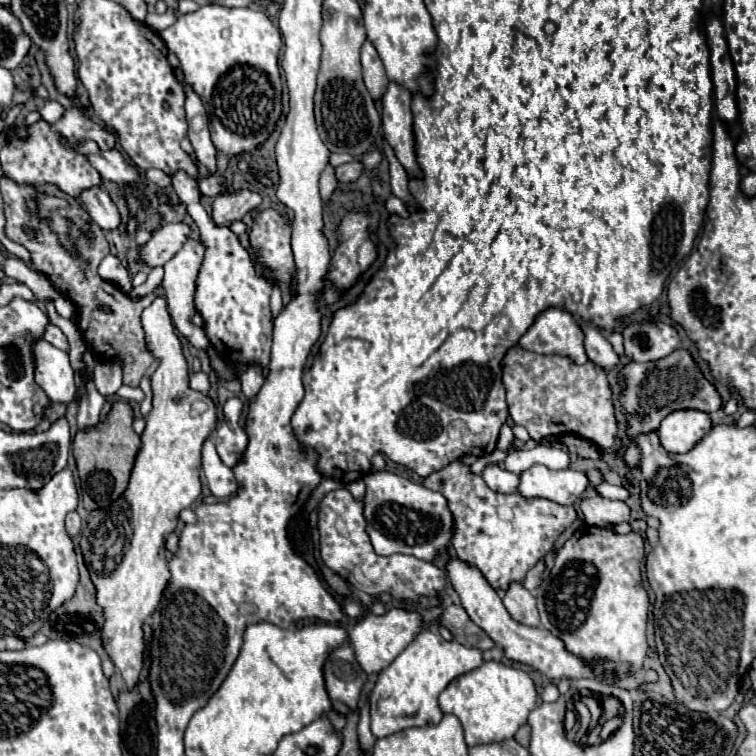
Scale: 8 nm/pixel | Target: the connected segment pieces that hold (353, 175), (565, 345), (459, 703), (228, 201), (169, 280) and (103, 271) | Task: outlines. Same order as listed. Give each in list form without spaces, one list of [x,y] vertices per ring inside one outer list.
[[[351,161],[351,163],[345,163],[345,165],[341,165],[341,167],[337,167],[335,171],[337,171],[337,181],[343,181],[343,183],[347,183],[347,181],[357,181],[359,179],[359,175],[363,173],[363,163],[361,161]]]
[[[545,309],[535,317],[531,329],[519,339],[519,347],[533,353],[559,353],[571,357],[575,363],[585,363],[583,333],[567,311]]]
[[[487,661],[481,667],[457,677],[439,695],[441,711],[457,715],[463,723],[465,741],[469,747],[477,743],[511,739],[517,729],[527,723],[527,717],[535,709],[535,705],[537,691],[529,673],[497,661]]]
[[[231,191],[229,195],[215,197],[211,219],[219,227],[231,227],[233,221],[241,221],[259,203],[261,197],[253,191]]]
[[[187,239],[185,245],[179,249],[179,253],[175,253],[175,257],[171,257],[171,261],[167,261],[163,265],[165,269],[165,275],[163,275],[163,281],[161,281],[161,287],[165,289],[165,297],[167,297],[167,307],[169,307],[169,315],[175,323],[175,327],[187,337],[187,341],[197,347],[197,349],[209,349],[209,341],[207,341],[207,335],[203,333],[203,329],[195,327],[191,323],[191,317],[195,315],[195,303],[193,303],[193,291],[195,291],[195,279],[197,279],[197,273],[201,269],[201,261],[203,261],[203,253],[205,253],[205,247],[201,245],[201,241],[197,239]]]
[[[107,255],[107,257],[101,261],[97,273],[99,273],[99,277],[103,277],[103,281],[113,283],[113,285],[119,287],[123,293],[127,293],[127,295],[131,293],[131,289],[133,289],[133,285],[131,285],[131,277],[129,277],[125,265],[123,265],[117,257]]]

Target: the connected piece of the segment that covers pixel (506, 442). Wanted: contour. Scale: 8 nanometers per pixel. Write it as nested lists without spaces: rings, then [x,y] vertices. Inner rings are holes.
[[[505,423],[505,425],[503,425],[503,429],[499,431],[499,439],[497,439],[497,447],[505,451],[505,449],[507,449],[509,445],[513,445],[513,433],[511,433],[511,427],[509,427],[509,425]]]

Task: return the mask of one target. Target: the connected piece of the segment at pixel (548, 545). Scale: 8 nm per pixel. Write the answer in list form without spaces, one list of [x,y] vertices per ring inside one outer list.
[[[461,459],[431,473],[421,483],[447,497],[447,505],[455,517],[455,533],[451,537],[453,549],[457,557],[481,569],[493,589],[505,591],[511,581],[523,581],[525,573],[553,549],[557,537],[577,519],[573,507],[549,499],[525,499],[517,493],[495,493],[481,475],[473,475],[469,465]]]

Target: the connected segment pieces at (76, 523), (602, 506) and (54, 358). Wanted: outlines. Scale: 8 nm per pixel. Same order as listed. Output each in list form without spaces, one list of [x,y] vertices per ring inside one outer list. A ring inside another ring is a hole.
[[[77,511],[67,513],[67,517],[65,517],[65,529],[67,529],[67,533],[69,533],[71,537],[79,533],[79,529],[81,529],[81,519],[79,519]]]
[[[587,497],[581,499],[581,513],[585,517],[587,525],[595,527],[607,527],[609,523],[621,523],[629,521],[629,505],[625,501],[613,501],[603,497]]]
[[[45,339],[33,341],[35,353],[35,383],[47,393],[51,401],[69,403],[75,397],[75,371],[65,351],[55,349]]]

